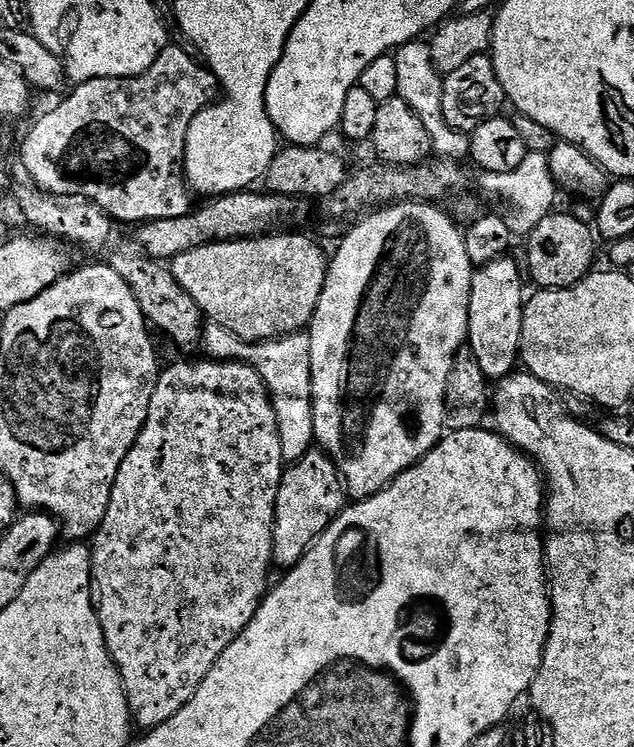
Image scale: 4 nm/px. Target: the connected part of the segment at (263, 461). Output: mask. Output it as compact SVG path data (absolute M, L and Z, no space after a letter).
M200 358L197 364L172 364L161 371L154 398L150 398L150 414L146 414L146 422L130 450L126 454L126 462L118 470L118 478L114 478L114 490L110 494L110 506L106 510L106 518L102 518L100 529L91 537L92 579L98 593L98 611L100 623L104 626L104 637L112 661L120 671L120 677L126 690L128 705L132 711L135 727L140 730L151 730L162 726L202 686L206 674L218 662L218 658L250 626L260 602L269 591L268 568L272 563L272 527L276 519L276 499L280 483L284 477L286 461L282 458L282 442L278 438L278 418L272 405L272 397L264 380L249 364L238 364L234 360L213 360Z

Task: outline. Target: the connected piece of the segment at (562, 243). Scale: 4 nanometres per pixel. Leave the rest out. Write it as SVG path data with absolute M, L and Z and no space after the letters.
M553 211L534 227L526 237L526 243L528 243L526 272L530 280L532 275L537 289L569 288L593 271L595 264L592 263L596 260L598 240L593 229L574 214L568 213L567 216L564 212Z

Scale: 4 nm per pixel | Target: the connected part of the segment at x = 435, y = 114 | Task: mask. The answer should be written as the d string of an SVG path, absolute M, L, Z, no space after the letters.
M422 40L412 41L398 48L394 55L398 73L397 97L418 114L426 132L430 134L433 153L442 160L467 161L470 150L469 137L465 133L455 132L446 122L446 114L442 114L444 81L443 75L433 64L431 45Z

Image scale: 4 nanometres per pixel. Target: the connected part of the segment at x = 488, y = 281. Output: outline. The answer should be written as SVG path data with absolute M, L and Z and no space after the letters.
M512 258L495 260L489 264L481 264L473 271L470 286L470 314L468 315L467 347L472 349L474 358L478 358L478 366L482 366L482 374L488 376L489 381L499 382L506 376L517 371L520 359L520 343L522 342L522 318L526 303L522 268L512 261Z

